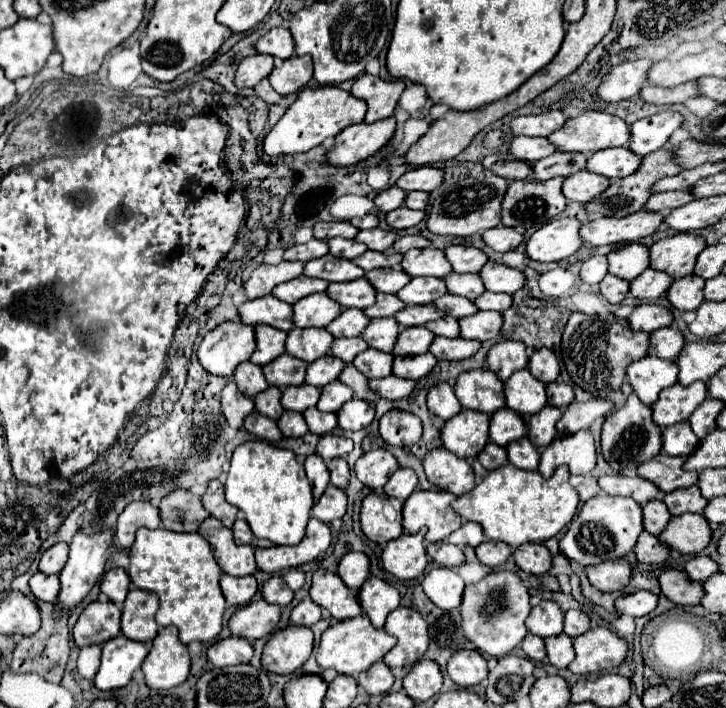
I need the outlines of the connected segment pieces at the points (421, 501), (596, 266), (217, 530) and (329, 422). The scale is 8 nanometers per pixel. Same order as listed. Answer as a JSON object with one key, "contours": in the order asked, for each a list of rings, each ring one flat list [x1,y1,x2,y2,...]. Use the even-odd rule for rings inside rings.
{"contours":[[[415,490,403,504,403,528,415,534,427,526,427,542,445,540,463,524,461,516,451,508,455,498,455,494,443,490]],[[591,256,581,266,581,278,583,282,597,286,607,274,607,258,605,256]],[[217,518,203,520,199,534,209,540,215,560,225,574,231,576,249,576,257,570,253,548,251,546,237,546,233,540,233,532,225,528]],[[307,408,303,412,303,418,305,418,309,430,319,436,329,434,337,426,337,416,331,412,321,412,319,408]]]}

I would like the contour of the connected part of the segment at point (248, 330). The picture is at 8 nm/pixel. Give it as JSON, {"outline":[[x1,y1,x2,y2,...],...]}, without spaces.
{"outline":[[235,320,235,322,221,322,215,330,207,332,207,336,199,346,197,356,207,372,229,378,233,376,233,370,241,362,247,362,251,358,253,350,255,350,255,326,247,326,241,320]]}

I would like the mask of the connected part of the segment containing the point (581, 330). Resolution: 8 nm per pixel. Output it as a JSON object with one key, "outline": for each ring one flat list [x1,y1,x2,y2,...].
{"outline":[[575,312,563,332,561,356,571,380,593,396,605,398,613,390,619,390,625,380,625,370,631,362,647,356,649,334,633,332,627,320,615,320,613,314,607,316,587,316]]}

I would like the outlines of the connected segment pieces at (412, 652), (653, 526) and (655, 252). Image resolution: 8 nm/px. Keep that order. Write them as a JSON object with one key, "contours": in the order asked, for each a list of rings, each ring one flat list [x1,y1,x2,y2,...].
{"contours":[[[399,606,387,616,385,630,397,638,395,648,385,654,383,662,389,668,395,666,413,666,421,660,421,656,427,650,429,636,427,636,427,624,415,612,415,608,403,608]],[[651,500,643,506,643,526,647,532,651,532,655,536,659,536,665,530,669,518,671,518,671,514,661,500]],[[681,232,675,236,661,238,649,248,651,268,667,272,675,280,689,276,695,268,699,252,705,246,707,246,705,238,693,232]]]}

